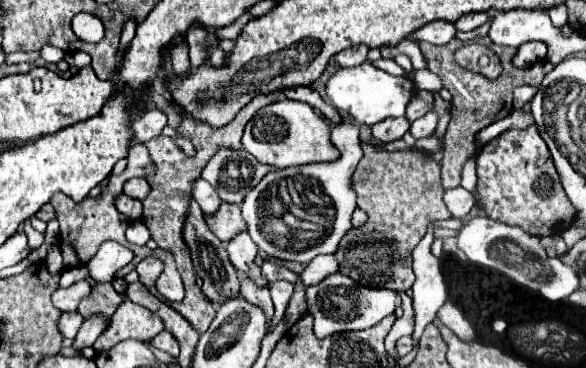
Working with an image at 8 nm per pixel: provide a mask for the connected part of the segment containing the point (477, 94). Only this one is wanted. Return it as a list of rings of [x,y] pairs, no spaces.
[[[451,39],[447,45],[429,45],[429,43],[419,43],[421,51],[423,51],[423,57],[427,61],[427,69],[433,71],[435,75],[439,75],[443,79],[443,85],[445,89],[451,91],[453,95],[453,101],[451,101],[451,121],[449,121],[449,127],[447,127],[447,133],[445,133],[445,149],[443,149],[443,161],[441,161],[441,179],[443,179],[443,187],[445,189],[453,189],[461,183],[461,169],[465,165],[465,161],[475,153],[475,135],[499,121],[501,117],[507,117],[513,107],[513,89],[519,87],[519,85],[533,85],[533,87],[539,87],[543,77],[553,69],[553,63],[549,61],[539,61],[535,63],[533,67],[527,67],[527,69],[515,69],[511,59],[515,55],[515,49],[511,47],[501,47],[501,45],[495,45],[495,53],[499,55],[501,59],[501,65],[503,65],[503,73],[499,75],[499,81],[491,81],[479,73],[473,73],[473,71],[467,71],[463,67],[459,67],[453,59],[455,51],[461,47],[463,43],[459,39]]]

